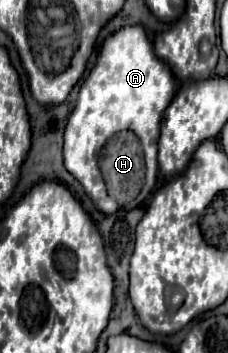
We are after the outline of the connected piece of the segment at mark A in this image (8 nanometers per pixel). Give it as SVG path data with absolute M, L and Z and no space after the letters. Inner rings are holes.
M142 25L122 27L114 35L108 35L102 43L88 79L80 87L80 95L76 107L68 119L64 133L64 165L66 169L82 183L94 205L110 215L118 211L118 205L112 197L108 197L104 189L104 181L100 179L100 169L96 167L98 153L108 137L122 129L132 129L144 149L146 159L146 183L142 189L142 203L152 193L158 175L158 137L160 137L160 121L176 93L176 79L172 71L168 71L168 63L156 59L152 51L152 43Z

